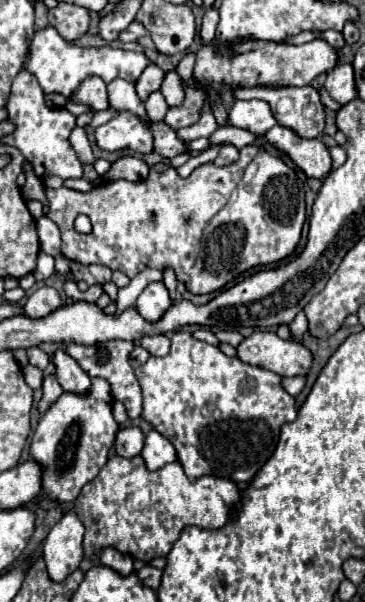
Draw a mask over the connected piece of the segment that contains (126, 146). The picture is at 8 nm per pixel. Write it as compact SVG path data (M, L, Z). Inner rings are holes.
M119 112L107 124L95 128L95 144L107 152L133 150L139 154L153 152L153 134L133 112Z

